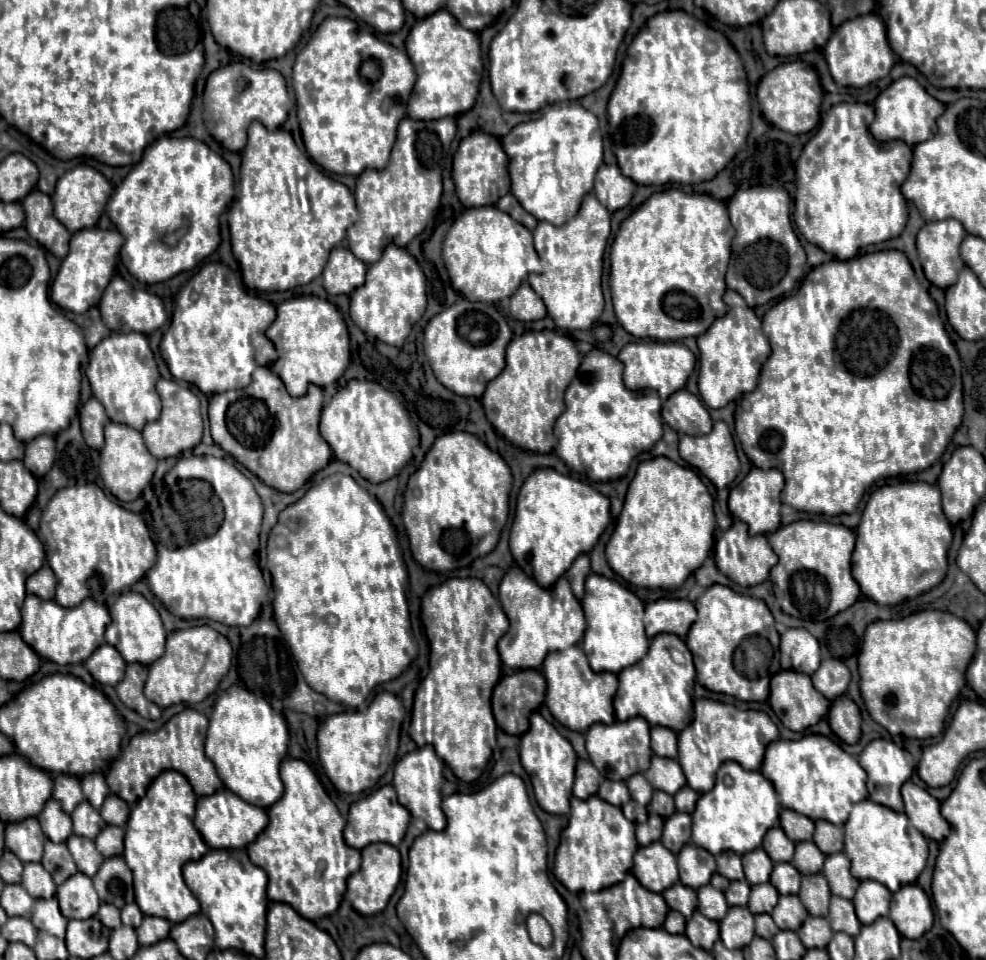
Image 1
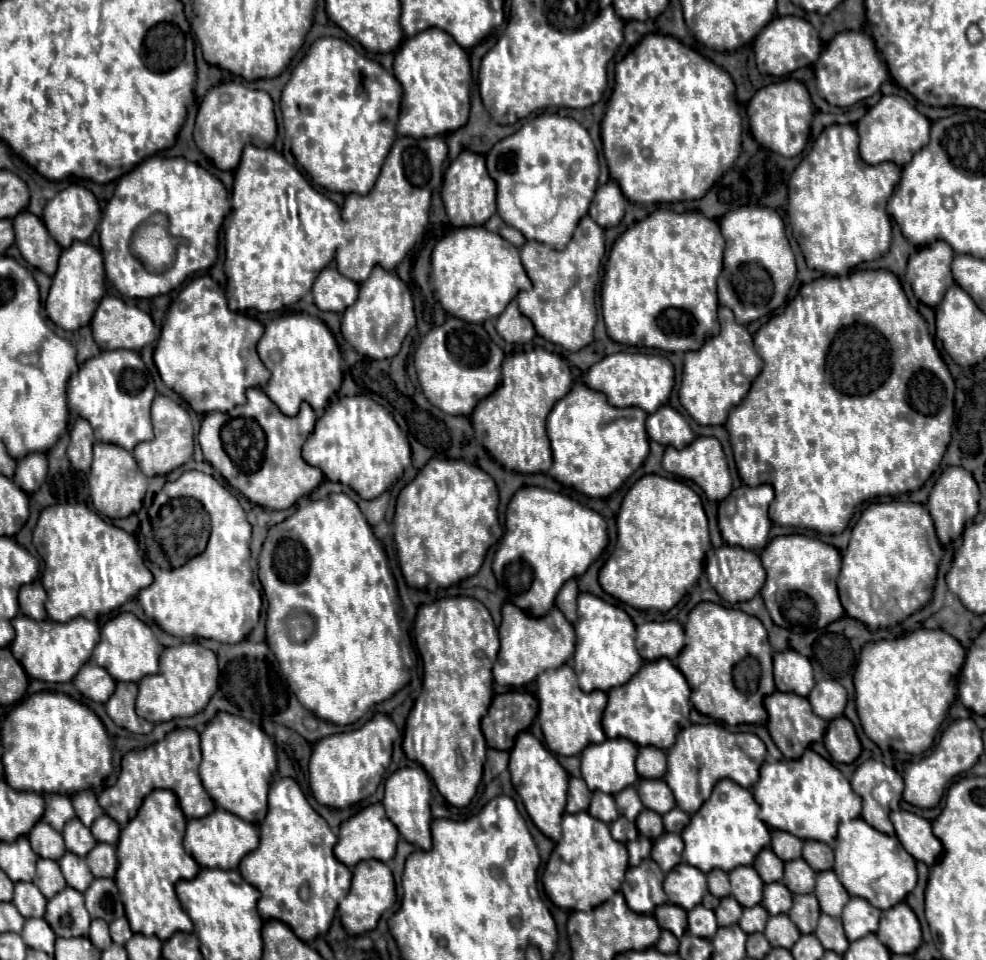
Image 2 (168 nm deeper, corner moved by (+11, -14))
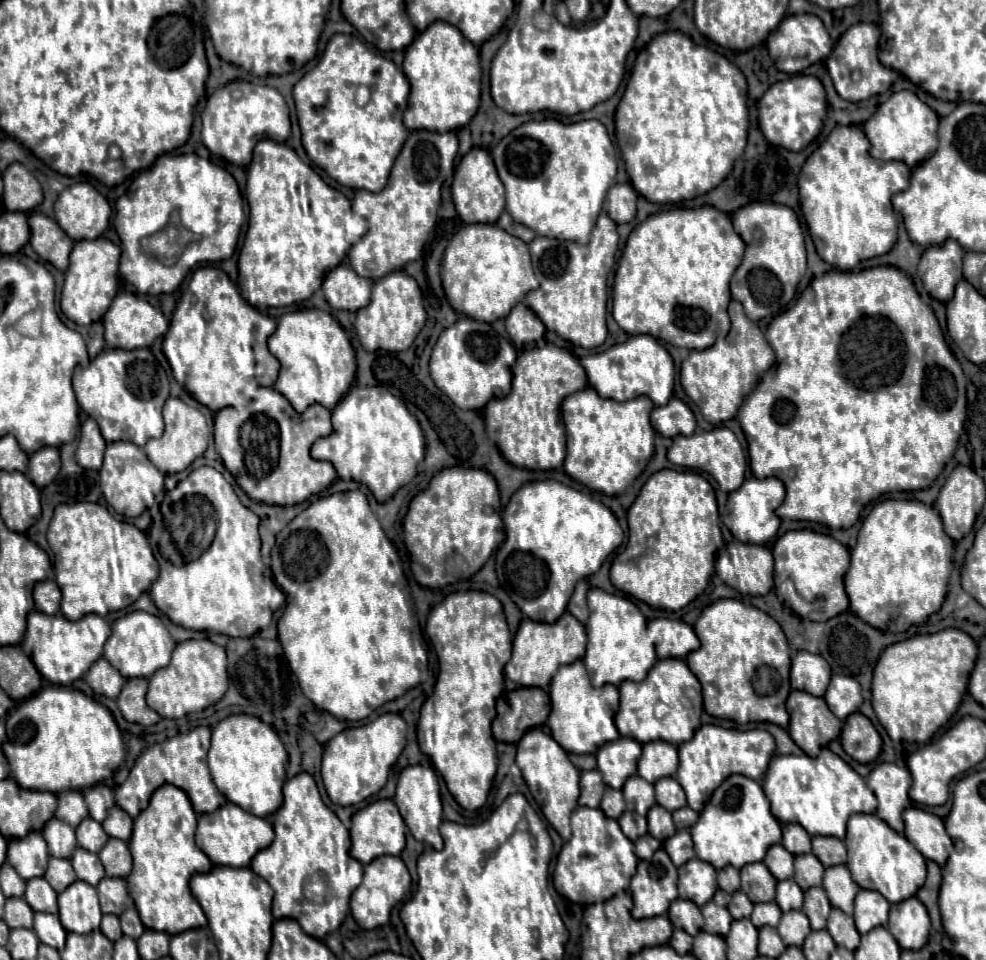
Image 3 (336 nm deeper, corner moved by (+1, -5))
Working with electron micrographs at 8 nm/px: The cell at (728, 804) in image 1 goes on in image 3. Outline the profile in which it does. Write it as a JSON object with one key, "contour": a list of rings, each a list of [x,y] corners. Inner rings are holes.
{"contour":[[[744,775],[728,777],[714,791],[712,799],[700,811],[700,819],[690,829],[690,833],[696,847],[696,857],[706,863],[712,863],[712,867],[716,869],[722,869],[726,865],[740,869],[746,863],[762,861],[768,847],[780,843],[782,839],[780,823],[770,813],[762,785]]]}

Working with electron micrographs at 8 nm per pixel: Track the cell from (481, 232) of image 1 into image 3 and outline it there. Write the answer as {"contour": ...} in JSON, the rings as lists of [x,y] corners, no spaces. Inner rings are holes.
{"contour":[[[480,223],[464,225],[452,237],[450,245],[444,251],[440,275],[442,275],[442,285],[444,285],[444,291],[446,291],[446,297],[448,297],[448,303],[452,305],[452,309],[456,309],[456,313],[462,313],[462,315],[482,321],[482,323],[494,323],[498,319],[506,319],[508,311],[512,311],[512,307],[518,305],[528,291],[538,287],[538,279],[532,271],[528,245],[522,239],[508,235],[498,225],[480,225]]]}

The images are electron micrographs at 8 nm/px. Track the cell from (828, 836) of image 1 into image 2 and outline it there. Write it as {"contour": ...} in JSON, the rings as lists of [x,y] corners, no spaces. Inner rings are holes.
{"contour":[[[804,840],[802,858],[816,872],[830,870],[834,866],[834,852],[832,852],[832,848],[828,844],[824,844],[824,842],[818,842],[818,840]]]}

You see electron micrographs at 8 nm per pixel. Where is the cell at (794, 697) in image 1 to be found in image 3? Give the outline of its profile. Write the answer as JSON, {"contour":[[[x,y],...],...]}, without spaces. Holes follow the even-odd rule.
{"contour":[[[792,691],[788,697],[790,727],[794,743],[810,757],[816,757],[830,741],[840,737],[842,721],[828,711],[824,699],[816,699],[806,691]]]}

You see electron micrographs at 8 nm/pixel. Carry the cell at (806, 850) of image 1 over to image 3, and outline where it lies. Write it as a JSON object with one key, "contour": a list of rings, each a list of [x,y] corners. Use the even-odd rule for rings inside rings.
{"contour":[[[812,853],[798,855],[794,859],[794,869],[796,869],[796,873],[794,873],[792,879],[802,887],[802,891],[822,885],[824,865],[816,859],[816,855],[812,855]]]}

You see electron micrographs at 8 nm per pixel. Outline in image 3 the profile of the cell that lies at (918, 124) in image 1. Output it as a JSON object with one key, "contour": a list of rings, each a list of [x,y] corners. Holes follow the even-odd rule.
{"contour":[[[898,91],[864,123],[864,133],[870,141],[870,155],[874,159],[902,161],[908,167],[916,167],[938,147],[938,115],[912,91]]]}

